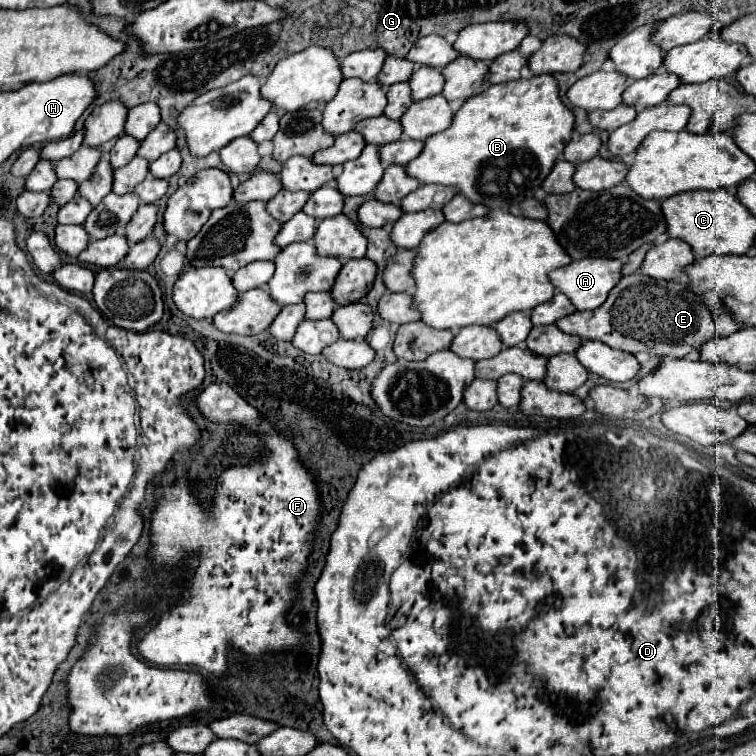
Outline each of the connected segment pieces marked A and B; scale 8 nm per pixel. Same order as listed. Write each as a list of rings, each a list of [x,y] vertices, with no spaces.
[[[587,257],[587,259],[571,261],[569,265],[551,271],[549,281],[555,285],[557,291],[561,291],[563,295],[567,295],[571,299],[571,303],[575,305],[577,311],[589,311],[589,309],[597,309],[599,305],[605,303],[607,293],[621,279],[621,267],[623,267],[623,261],[619,261],[619,259]]]
[[[551,75],[491,85],[485,93],[473,95],[461,105],[449,129],[425,139],[423,151],[405,165],[405,171],[421,185],[439,183],[457,187],[459,193],[465,195],[471,203],[481,203],[489,209],[507,209],[511,203],[519,203],[537,195],[543,179],[549,175],[551,167],[561,157],[565,143],[571,139],[573,125],[575,117],[561,103],[559,87]]]

